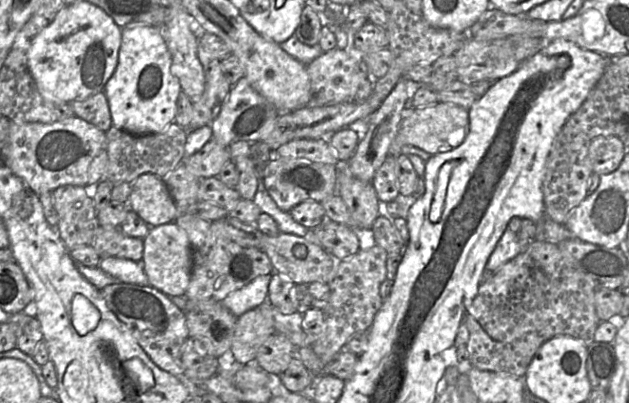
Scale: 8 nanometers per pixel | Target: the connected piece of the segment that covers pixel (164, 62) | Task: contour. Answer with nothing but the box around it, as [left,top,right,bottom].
[104,25,179,135]

